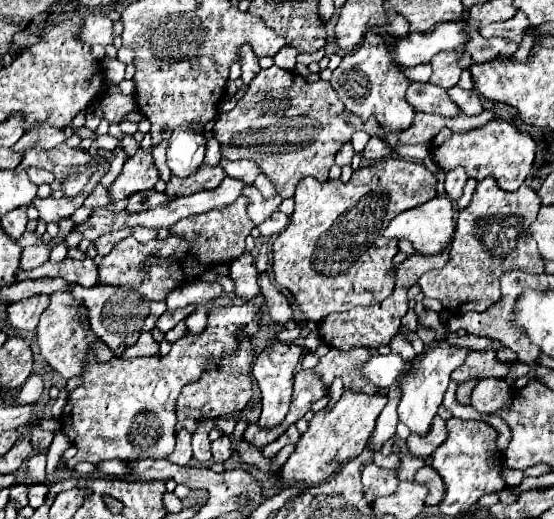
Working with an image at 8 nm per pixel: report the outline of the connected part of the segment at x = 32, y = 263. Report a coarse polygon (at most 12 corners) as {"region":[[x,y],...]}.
{"region":[[46,244],[22,250],[20,268],[32,270],[50,258]]}

